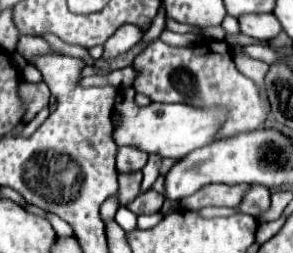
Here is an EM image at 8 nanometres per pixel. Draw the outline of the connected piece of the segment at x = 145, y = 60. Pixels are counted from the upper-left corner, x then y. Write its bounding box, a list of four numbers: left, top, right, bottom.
[133,39,269,137]

